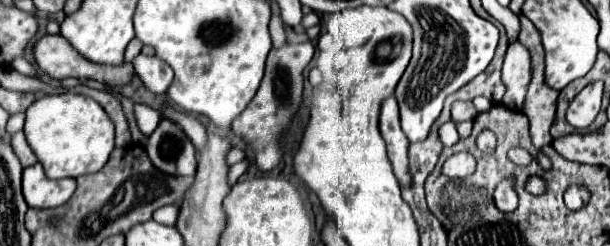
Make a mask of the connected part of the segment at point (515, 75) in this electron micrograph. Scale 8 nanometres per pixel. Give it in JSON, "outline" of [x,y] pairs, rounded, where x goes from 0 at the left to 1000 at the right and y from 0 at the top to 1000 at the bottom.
{"outline":[[[852,167],[833,183],[823,264],[823,329],[830,346],[830,386],[823,419],[836,443],[856,443],[869,337],[869,215]]]}

